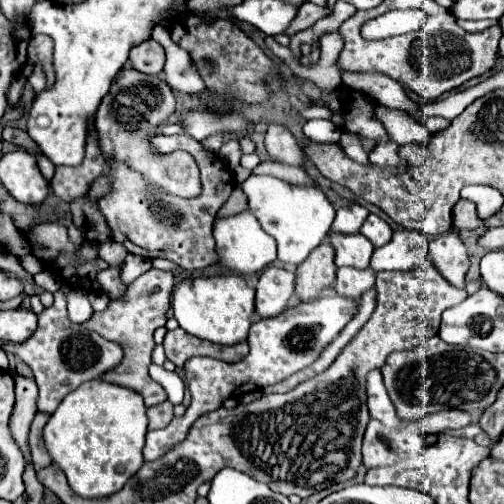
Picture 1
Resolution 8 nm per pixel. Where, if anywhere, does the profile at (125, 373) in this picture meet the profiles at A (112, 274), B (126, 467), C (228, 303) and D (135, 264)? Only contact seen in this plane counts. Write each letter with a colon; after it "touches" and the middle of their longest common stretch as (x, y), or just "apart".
A: touches (120, 294)
B: touches (127, 388)
C: touches (171, 297)
D: touches (140, 276)

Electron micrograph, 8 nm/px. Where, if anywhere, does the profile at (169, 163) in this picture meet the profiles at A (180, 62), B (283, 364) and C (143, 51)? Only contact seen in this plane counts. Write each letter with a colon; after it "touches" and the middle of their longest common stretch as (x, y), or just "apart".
A: touches (168, 84)
B: apart
C: touches (144, 72)

